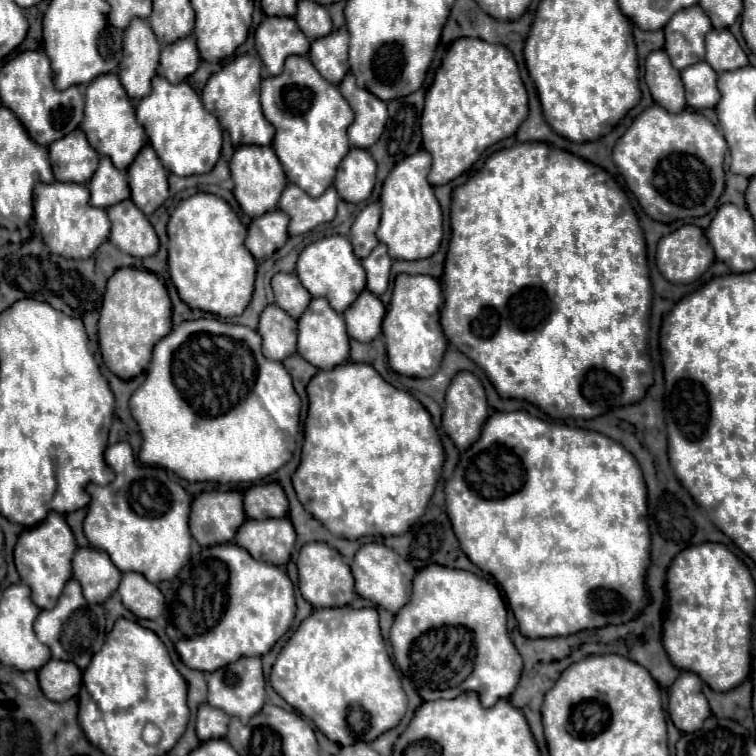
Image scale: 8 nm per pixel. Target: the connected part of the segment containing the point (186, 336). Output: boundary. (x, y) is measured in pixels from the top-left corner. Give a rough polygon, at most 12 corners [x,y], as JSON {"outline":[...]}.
{"outline":[[184,321],[130,397],[140,463],[252,483],[296,447],[258,333]]}

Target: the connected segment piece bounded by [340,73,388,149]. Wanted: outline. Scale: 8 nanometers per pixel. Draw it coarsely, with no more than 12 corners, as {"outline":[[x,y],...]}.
{"outline":[[348,73],[340,91],[356,113],[352,147],[368,149],[384,131],[386,101]]}

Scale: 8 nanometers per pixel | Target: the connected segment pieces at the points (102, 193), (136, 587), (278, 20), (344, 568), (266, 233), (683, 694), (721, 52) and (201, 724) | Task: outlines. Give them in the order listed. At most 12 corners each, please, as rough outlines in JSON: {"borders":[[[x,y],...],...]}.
{"borders":[[[100,157],[90,203],[102,209],[130,197],[126,173]],[[138,573],[122,575],[118,595],[140,619],[164,611],[160,589]],[[266,17],[254,45],[270,75],[310,41],[292,17]],[[334,547],[298,553],[300,593],[314,607],[356,597],[350,567]],[[268,211],[248,227],[246,247],[264,261],[288,239],[290,217]],[[684,671],[670,687],[668,713],[684,733],[710,717],[698,675]],[[728,29],[706,35],[706,63],[716,73],[746,67],[748,57]],[[208,703],[196,713],[200,741],[224,737],[230,717]]]}

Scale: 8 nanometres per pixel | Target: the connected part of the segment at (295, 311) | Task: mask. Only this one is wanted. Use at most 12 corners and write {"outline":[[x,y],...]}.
{"outline":[[294,273],[272,277],[278,307],[294,319],[312,299]]}

